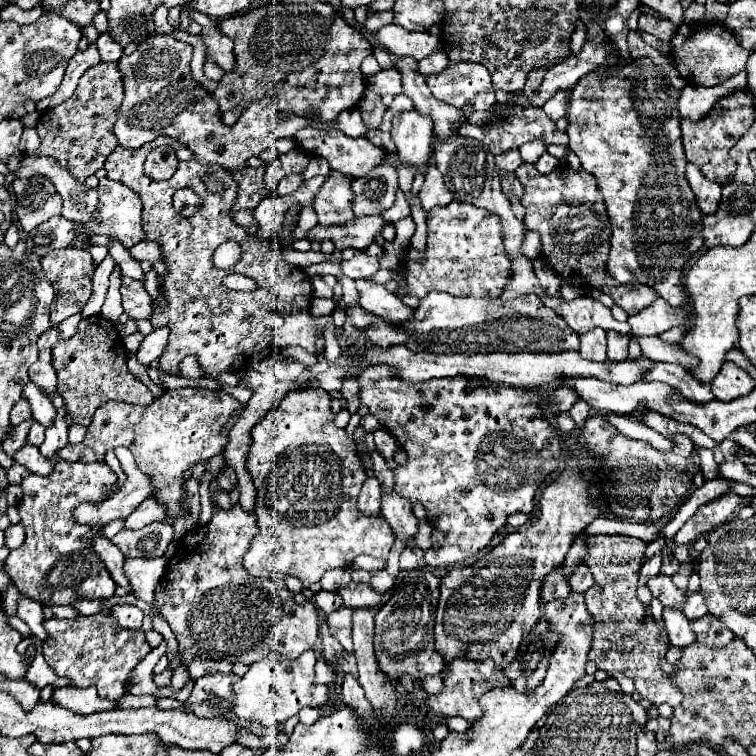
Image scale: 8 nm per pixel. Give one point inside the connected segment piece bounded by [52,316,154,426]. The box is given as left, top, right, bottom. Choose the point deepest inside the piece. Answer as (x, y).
(91, 367)

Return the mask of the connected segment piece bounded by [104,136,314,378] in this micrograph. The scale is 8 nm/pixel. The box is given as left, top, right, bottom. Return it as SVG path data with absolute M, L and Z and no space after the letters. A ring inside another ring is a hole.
M160 136L136 150L128 150L118 146L104 164L108 178L116 178L118 182L128 184L136 194L140 194L144 202L142 210L142 226L144 226L144 240L158 240L162 242L162 252L166 256L166 264L170 272L162 282L162 294L166 296L166 304L160 306L154 302L154 316L150 322L160 326L170 326L170 338L164 354L160 356L160 366L164 372L178 374L178 364L188 354L198 354L198 364L210 378L216 378L224 370L246 372L252 366L256 346L274 334L274 344L298 344L306 350L314 350L314 326L300 324L304 316L310 316L310 296L312 284L308 276L292 264L286 264L280 256L280 250L274 248L272 242L258 240L254 234L248 234L242 226L234 224L228 216L232 202L236 198L236 182L232 180L230 172L220 166L212 166L212 176L224 186L220 194L206 190L202 176L208 174L204 166L200 166L194 154L180 142L168 136ZM158 146L172 146L178 156L178 170L170 180L156 182L144 174L144 160L146 154ZM178 188L190 188L202 198L200 210L192 218L184 218L172 206L172 196ZM222 242L244 242L240 260L230 270L218 270L212 264L212 254ZM230 272L238 272L248 276L256 282L256 290L252 292L234 292L222 284L222 278ZM270 312L288 314L288 340L282 340L280 334L268 330L264 326L264 316Z

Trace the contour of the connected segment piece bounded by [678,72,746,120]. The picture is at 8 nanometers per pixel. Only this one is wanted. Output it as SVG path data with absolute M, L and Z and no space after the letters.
M740 72L734 78L722 82L714 88L702 88L702 86L688 84L686 88L680 90L678 112L680 112L680 116L696 120L696 118L708 114L708 110L712 108L712 102L716 102L716 98L724 98L724 94L732 94L732 90L740 90L740 86L746 86L746 72Z

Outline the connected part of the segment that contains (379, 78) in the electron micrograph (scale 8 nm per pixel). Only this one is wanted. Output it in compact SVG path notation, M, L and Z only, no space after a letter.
M394 66L382 68L378 74L370 76L366 80L366 84L368 84L368 90L372 90L372 92L376 92L380 96L384 96L384 94L396 96L396 94L402 92L402 76Z

